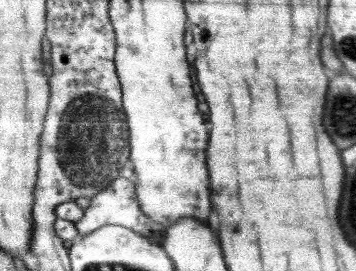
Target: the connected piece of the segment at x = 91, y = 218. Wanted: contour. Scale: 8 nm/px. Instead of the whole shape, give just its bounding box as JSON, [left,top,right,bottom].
[74,177,163,237]

